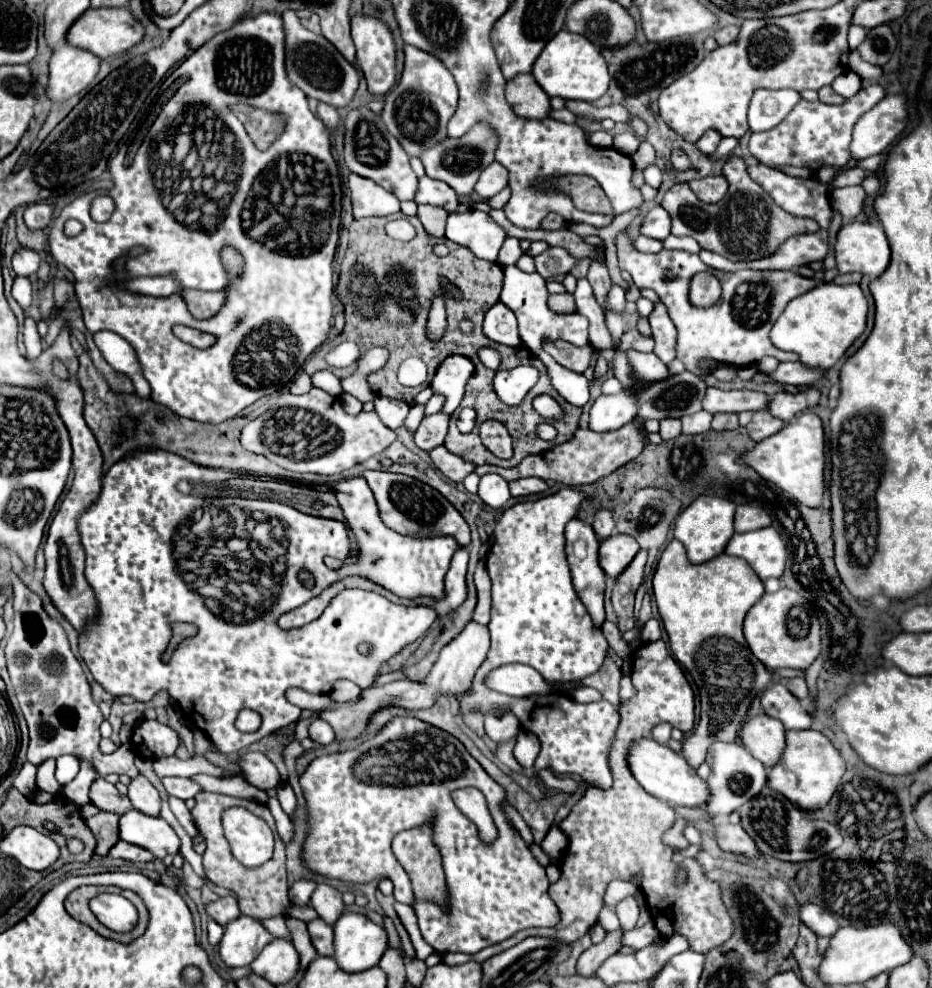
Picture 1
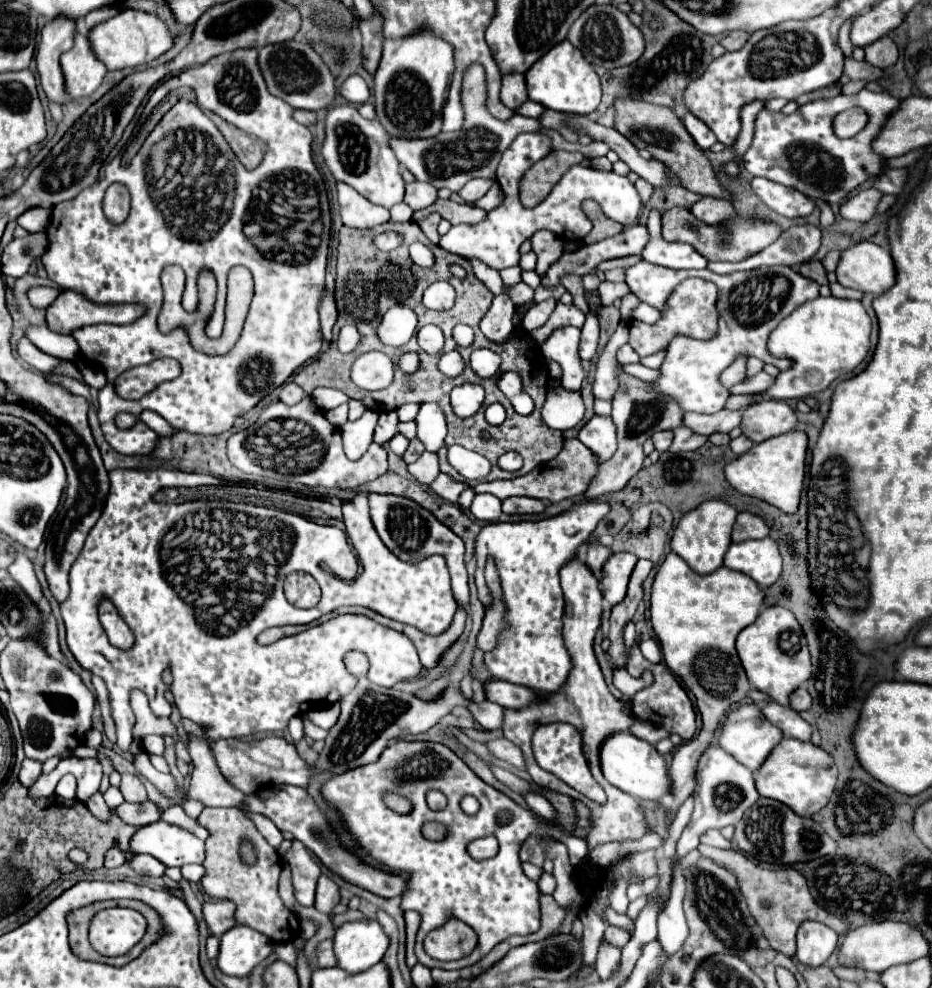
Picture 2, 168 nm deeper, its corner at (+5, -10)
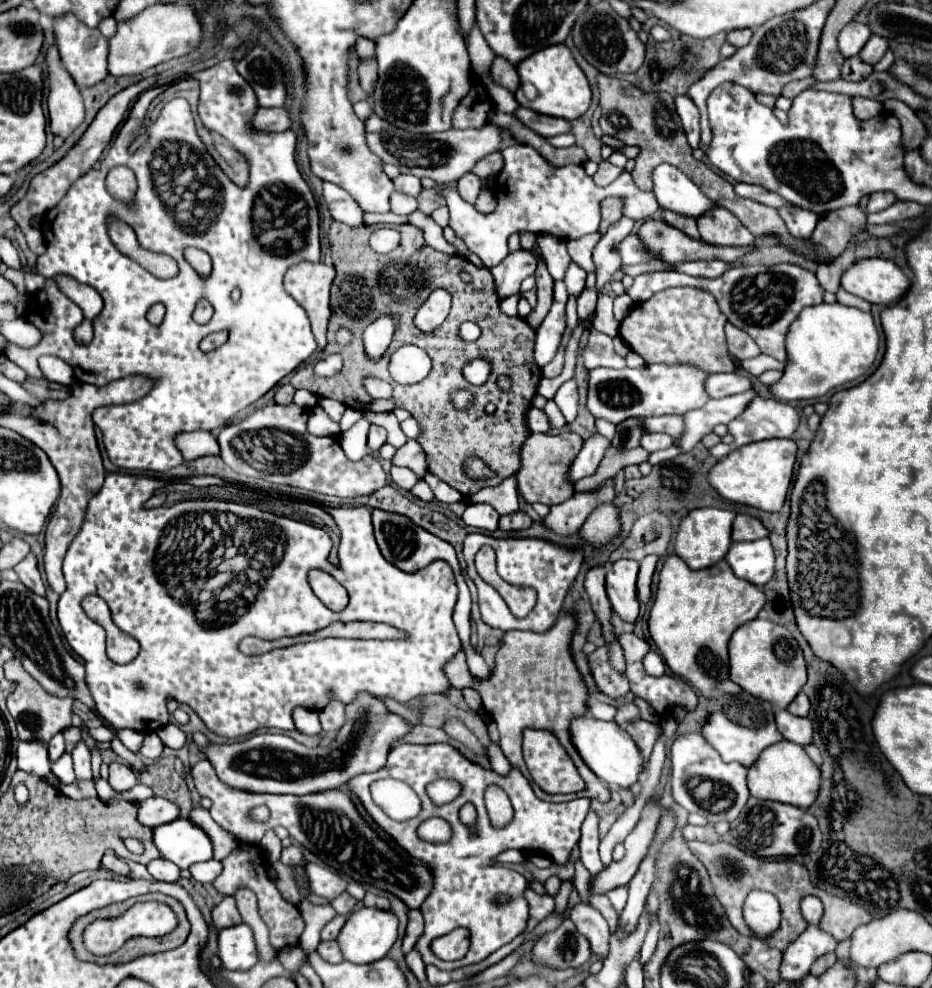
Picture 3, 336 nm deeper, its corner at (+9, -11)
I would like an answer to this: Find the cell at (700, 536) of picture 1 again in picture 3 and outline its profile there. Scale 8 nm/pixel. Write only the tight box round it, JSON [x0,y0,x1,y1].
[674,508,736,570]

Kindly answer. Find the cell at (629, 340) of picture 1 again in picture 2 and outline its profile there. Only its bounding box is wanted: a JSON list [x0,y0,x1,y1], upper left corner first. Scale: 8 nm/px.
[630,279,718,357]

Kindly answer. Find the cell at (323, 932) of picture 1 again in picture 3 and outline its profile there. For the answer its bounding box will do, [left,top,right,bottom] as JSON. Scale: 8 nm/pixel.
[318,940,344,964]

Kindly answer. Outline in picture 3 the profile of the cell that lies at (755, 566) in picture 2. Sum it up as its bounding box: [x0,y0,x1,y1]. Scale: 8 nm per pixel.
[726,538,774,586]

